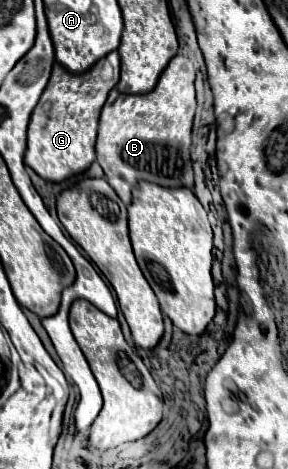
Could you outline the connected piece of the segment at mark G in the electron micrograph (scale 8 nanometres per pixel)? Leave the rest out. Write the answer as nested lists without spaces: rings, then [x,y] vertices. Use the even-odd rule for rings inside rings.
[[[113,51],[99,59],[85,73],[71,73],[55,63],[47,89],[43,91],[29,123],[25,163],[45,181],[61,183],[71,175],[79,175],[95,161],[95,137],[99,113],[105,105],[107,93],[119,81],[119,53]]]

